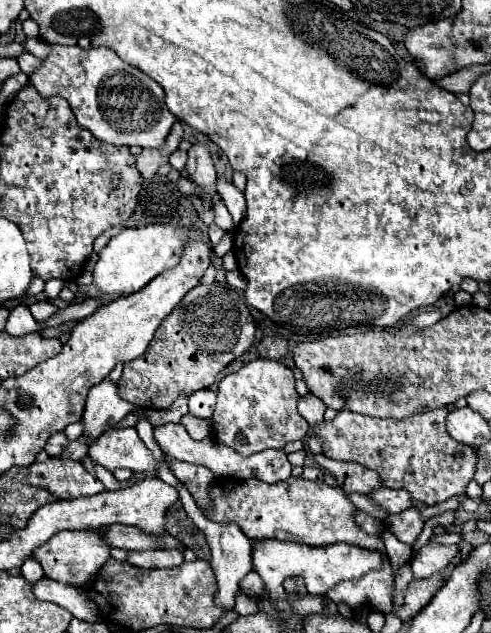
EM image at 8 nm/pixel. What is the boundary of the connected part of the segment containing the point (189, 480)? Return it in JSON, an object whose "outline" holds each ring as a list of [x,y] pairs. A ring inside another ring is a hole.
{"outline":[[[167,457],[167,459],[171,461],[173,475],[189,489],[195,503],[205,513],[205,509],[209,509],[209,505],[211,505],[211,501],[209,501],[209,485],[213,483],[215,475],[211,471],[203,469],[201,465],[189,465],[189,463],[177,461],[173,457]]]}

